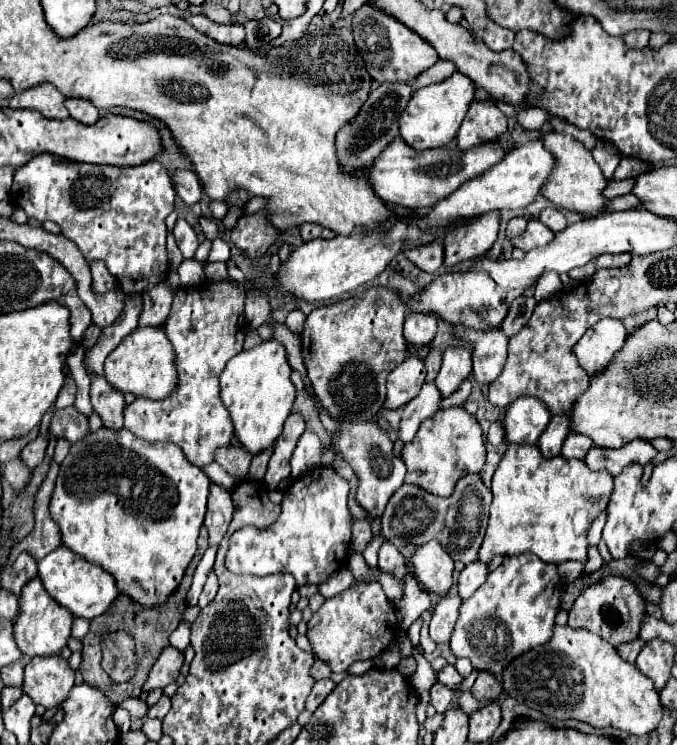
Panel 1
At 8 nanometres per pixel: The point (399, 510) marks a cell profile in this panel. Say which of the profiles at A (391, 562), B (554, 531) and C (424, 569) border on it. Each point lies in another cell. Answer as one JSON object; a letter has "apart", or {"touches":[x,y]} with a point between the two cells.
{"A":{"touches":[392,544]},"B":{"touches":[487,522]},"C":{"touches":[441,545]}}

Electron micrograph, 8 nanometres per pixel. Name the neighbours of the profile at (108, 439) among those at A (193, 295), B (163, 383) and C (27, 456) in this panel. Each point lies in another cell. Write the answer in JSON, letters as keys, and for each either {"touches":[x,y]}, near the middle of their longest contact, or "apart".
{"A":{"touches":[164,441]},"B":"apart","C":"apart"}

